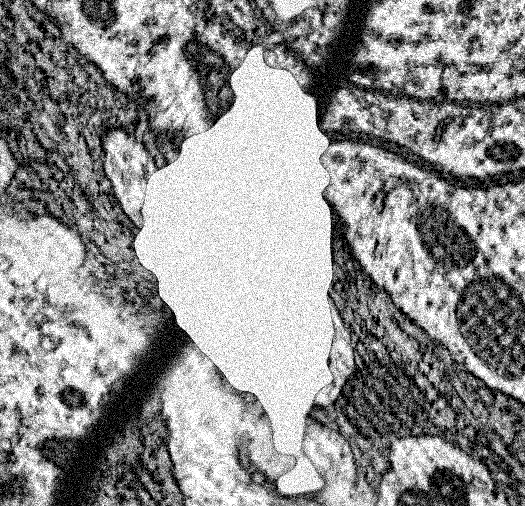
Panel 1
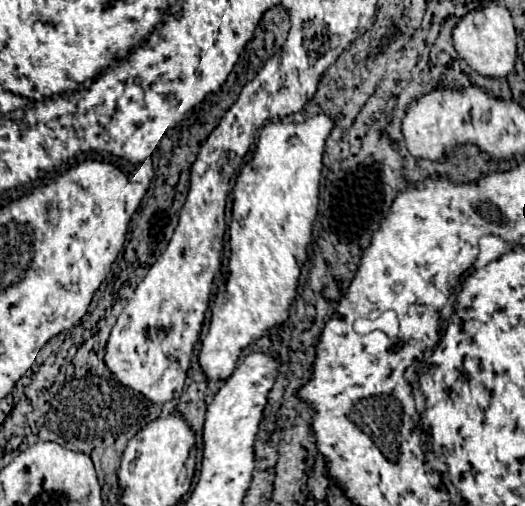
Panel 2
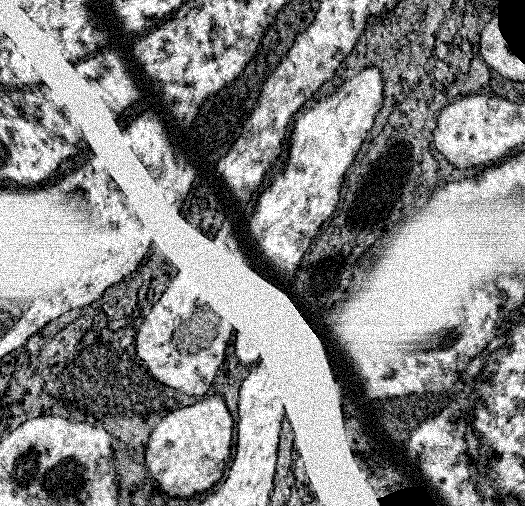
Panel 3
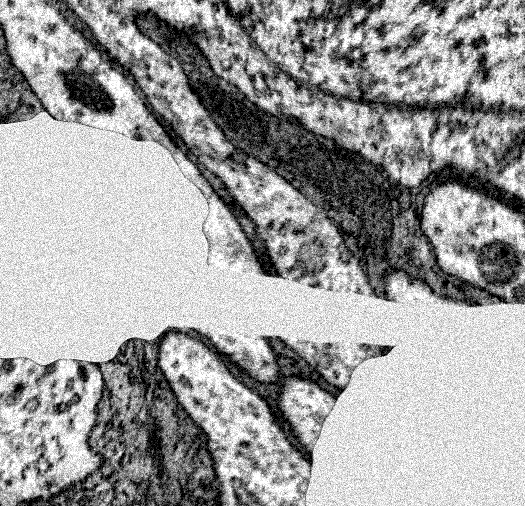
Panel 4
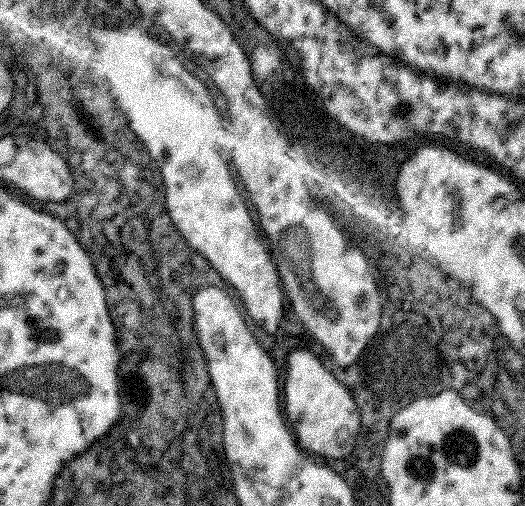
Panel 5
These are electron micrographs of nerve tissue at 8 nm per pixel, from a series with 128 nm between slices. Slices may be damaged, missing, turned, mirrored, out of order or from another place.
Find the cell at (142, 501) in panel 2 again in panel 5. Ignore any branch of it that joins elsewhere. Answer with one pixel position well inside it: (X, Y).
(317, 405)

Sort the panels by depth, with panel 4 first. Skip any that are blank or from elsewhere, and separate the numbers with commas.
4, 5, 1, 3, 2

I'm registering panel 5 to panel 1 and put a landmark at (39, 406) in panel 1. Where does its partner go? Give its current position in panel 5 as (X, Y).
(37, 342)

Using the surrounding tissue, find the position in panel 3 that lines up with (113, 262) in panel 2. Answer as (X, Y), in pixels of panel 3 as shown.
(145, 257)

